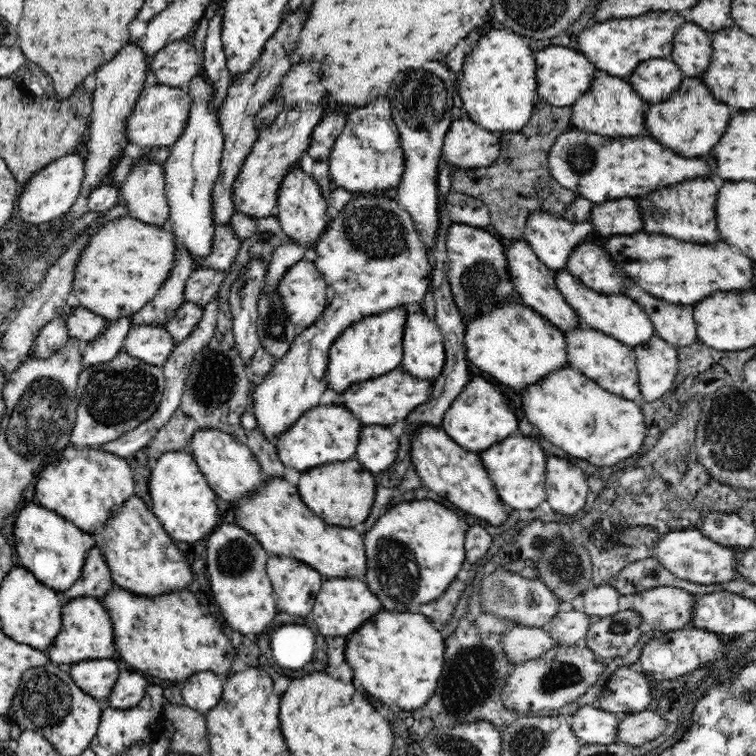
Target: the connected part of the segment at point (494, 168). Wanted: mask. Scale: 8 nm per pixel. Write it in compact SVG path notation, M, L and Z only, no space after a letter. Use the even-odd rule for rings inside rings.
M546 102L535 105L534 116L518 132L502 132L499 156L487 167L456 170L450 178L451 190L480 199L491 214L491 230L497 237L524 240L527 218L538 210L549 210L564 217L568 204L578 197L577 191L564 188L550 174L547 166L549 152L560 134L570 130L571 107L555 107ZM542 104L542 108L538 108Z

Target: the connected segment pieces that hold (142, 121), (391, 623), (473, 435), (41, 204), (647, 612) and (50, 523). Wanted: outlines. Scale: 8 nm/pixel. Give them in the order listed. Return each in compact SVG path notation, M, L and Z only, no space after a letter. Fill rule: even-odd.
M149 82L135 101L131 114L126 118L123 136L140 148L172 146L183 134L189 119L191 96L181 87L171 87Z
M378 612L358 634L350 636L346 662L354 672L354 680L370 696L384 704L396 704L402 710L416 710L432 698L438 686L444 664L444 638L422 614Z
M479 374L478 378L474 378L474 382L470 382L470 386L456 397L440 425L462 448L469 449L470 452L482 452L492 444L502 442L506 436L514 434L518 430L518 419L516 411L510 412L506 396L500 392L500 388L484 382Z
M80 151L68 153L30 177L24 190L20 190L20 198L17 198L22 220L47 227L52 223L57 223L66 213L70 212L70 208L73 207L74 202L81 194L85 172L84 157L85 155Z
M659 586L658 588L650 588L644 592L633 594L633 602L631 603L632 611L640 615L642 624L646 629L652 631L670 632L675 629L682 629L690 626L692 614L694 614L694 606L696 606L696 595L684 590L683 588L674 588L672 586Z
M34 500L16 511L7 532L18 554L19 566L29 569L38 582L63 593L78 580L87 552L93 546L90 534Z

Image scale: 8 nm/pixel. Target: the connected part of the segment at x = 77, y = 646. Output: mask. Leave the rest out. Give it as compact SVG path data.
M99 598L70 599L62 607L62 628L59 632L46 652L50 662L71 665L85 660L111 659L114 656L114 628Z

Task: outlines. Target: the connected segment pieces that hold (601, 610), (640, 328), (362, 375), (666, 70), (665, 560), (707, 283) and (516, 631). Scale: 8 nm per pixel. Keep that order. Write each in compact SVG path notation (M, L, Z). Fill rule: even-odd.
M612 585L593 586L583 592L584 613L588 616L604 618L612 616L620 610L618 600L620 593Z
M567 268L556 272L555 286L566 302L574 309L575 316L583 326L590 329L598 329L600 332L613 336L620 343L628 347L644 345L651 336L655 335L654 325L646 311L628 295L620 293L615 295L603 295L574 278Z
M395 306L382 313L364 316L351 324L332 344L329 353L328 383L333 390L385 375L401 365L404 336L408 324L408 307Z
M671 59L645 60L630 73L630 84L648 104L658 104L678 90L685 74Z
M698 528L668 532L651 546L651 558L654 558L659 566L679 579L696 584L718 584L735 579L739 572L738 559L734 552L735 548L712 541Z
M638 232L632 236L610 235L604 242L604 248L615 264L620 264L620 268L640 288L672 304L696 304L702 296L710 296L722 288L750 288L750 276L754 276L754 262L724 242L690 244L670 236ZM656 262L664 262L664 268L660 266L658 270Z
M515 625L502 636L502 649L514 664L532 660L555 645L552 635L543 627Z

